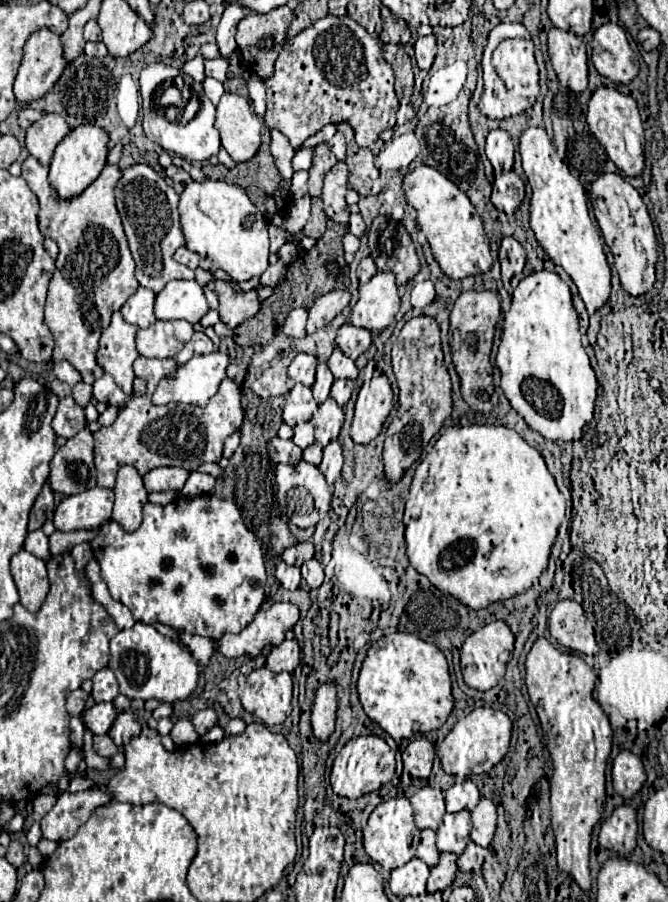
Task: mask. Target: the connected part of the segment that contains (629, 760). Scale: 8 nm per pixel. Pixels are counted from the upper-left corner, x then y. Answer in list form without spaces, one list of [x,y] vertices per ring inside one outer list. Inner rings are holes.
[[[621,750],[613,760],[613,788],[625,800],[629,800],[635,792],[641,790],[645,782],[645,770],[641,760],[629,752]]]

